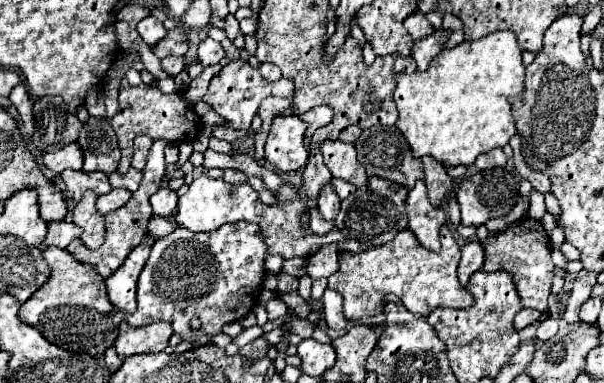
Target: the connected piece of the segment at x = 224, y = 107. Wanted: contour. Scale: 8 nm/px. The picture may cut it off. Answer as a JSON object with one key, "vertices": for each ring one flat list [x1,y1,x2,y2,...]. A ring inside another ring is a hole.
{"vertices":[[231,61,227,63,221,73,217,77,211,79,211,85,203,97,203,101,223,119,227,119,227,125,233,127,233,129,243,129,247,131,249,125,251,125,251,119,253,115,257,113,259,109,259,103,265,99,265,97,291,97,293,95,293,83,289,79,279,79,275,83,267,81,261,77,261,73,257,69,253,69,249,63,245,61]]}

